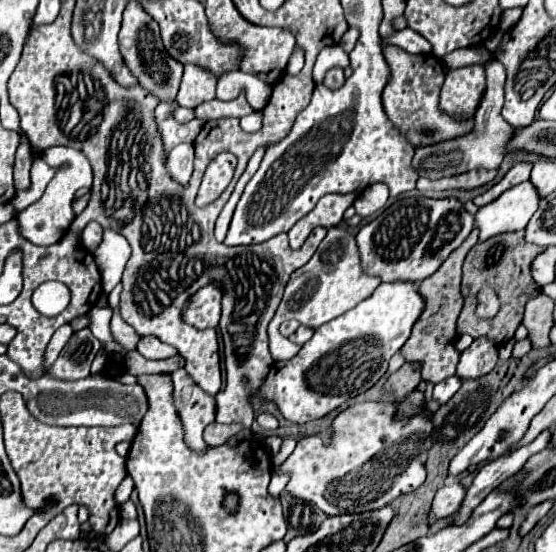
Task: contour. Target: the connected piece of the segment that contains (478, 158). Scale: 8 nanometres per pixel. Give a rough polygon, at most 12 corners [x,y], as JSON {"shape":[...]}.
{"shape":[[485,63],[473,133],[415,149],[419,177],[497,169],[513,127],[501,117],[505,67]]}

